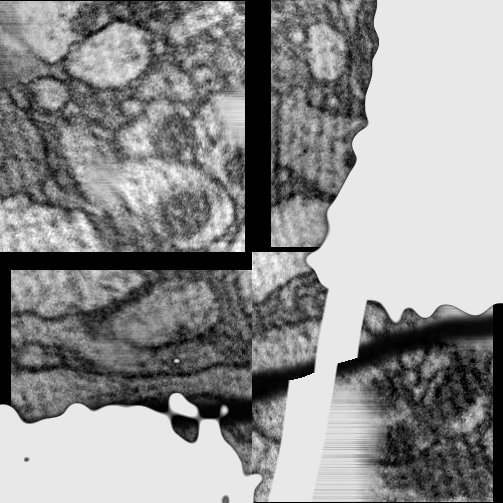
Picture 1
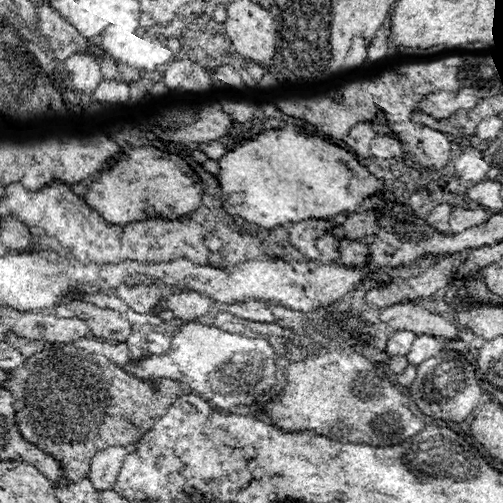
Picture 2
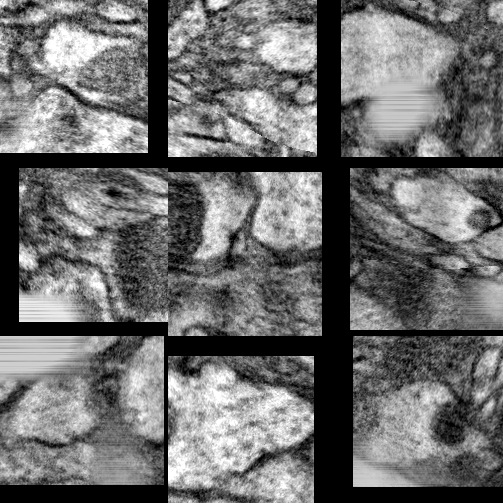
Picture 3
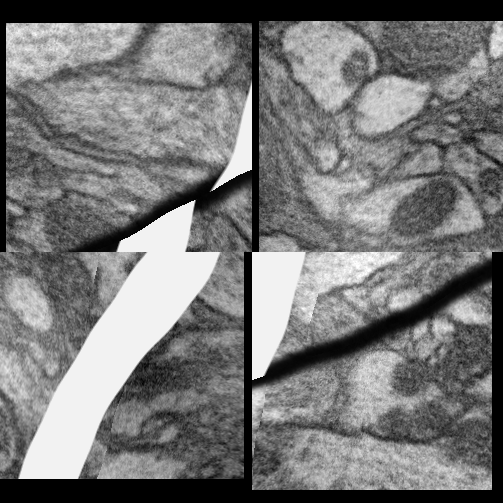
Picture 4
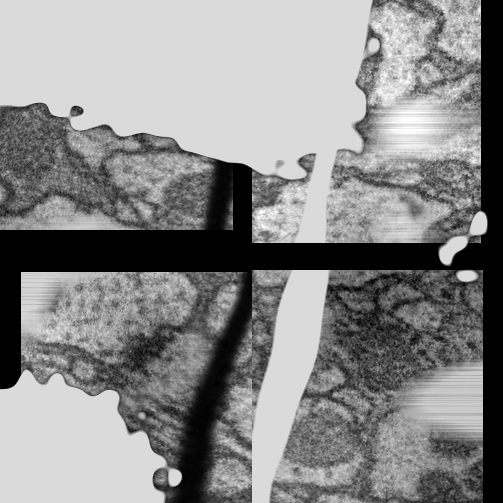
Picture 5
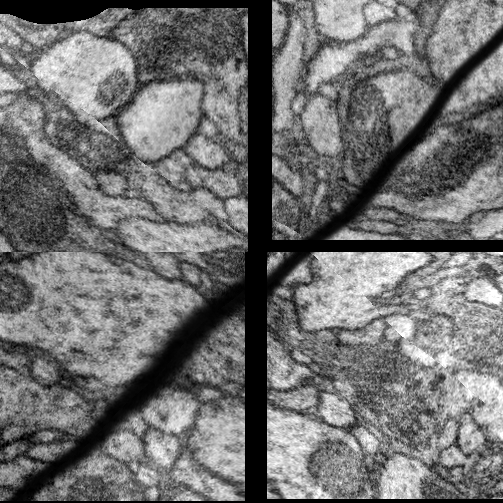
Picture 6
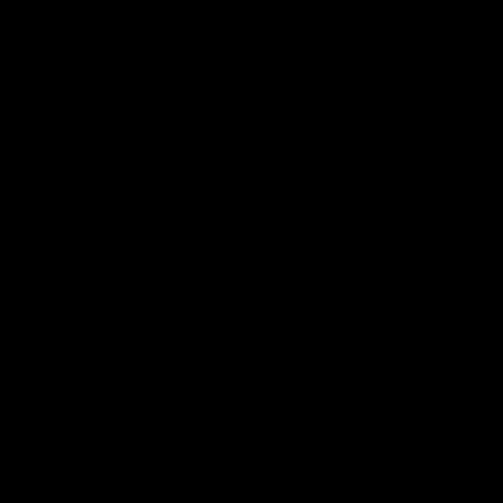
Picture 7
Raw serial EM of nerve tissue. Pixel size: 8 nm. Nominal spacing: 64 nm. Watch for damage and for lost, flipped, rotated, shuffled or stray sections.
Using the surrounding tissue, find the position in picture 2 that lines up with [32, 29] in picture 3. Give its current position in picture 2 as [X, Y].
[163, 326]

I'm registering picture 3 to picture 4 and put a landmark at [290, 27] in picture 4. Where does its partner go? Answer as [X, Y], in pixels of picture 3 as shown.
[403, 181]

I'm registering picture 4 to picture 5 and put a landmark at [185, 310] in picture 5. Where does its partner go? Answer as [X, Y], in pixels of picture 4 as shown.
[127, 44]

